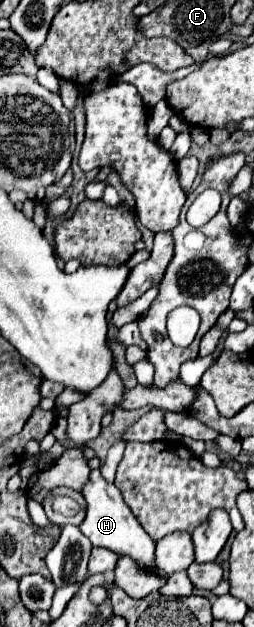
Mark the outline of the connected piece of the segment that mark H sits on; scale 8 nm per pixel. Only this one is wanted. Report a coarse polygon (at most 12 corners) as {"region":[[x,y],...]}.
{"region":[[93,469],[80,531],[154,569],[156,545],[118,487]]}

